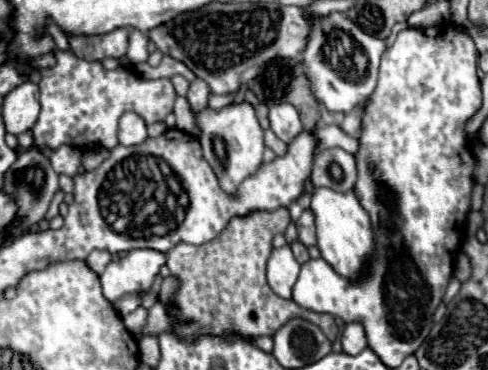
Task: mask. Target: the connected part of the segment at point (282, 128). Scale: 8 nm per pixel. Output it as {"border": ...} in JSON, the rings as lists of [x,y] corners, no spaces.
{"border":[[[277,104],[269,110],[269,122],[271,130],[281,138],[283,142],[291,142],[299,132],[303,132],[303,124],[299,120],[299,112],[295,112],[295,106],[291,104]]]}

